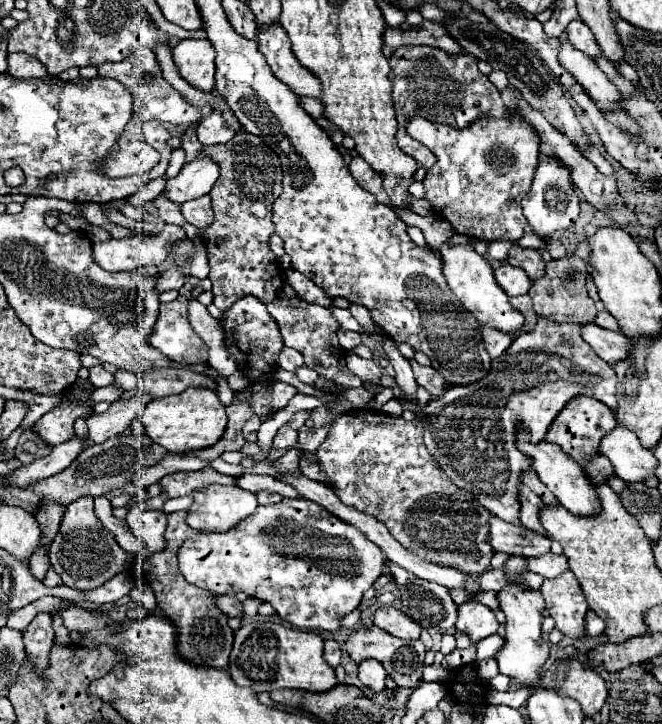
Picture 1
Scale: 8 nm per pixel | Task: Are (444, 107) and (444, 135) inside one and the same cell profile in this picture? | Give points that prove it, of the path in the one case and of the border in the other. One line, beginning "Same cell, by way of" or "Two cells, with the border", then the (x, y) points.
Two cells, with the border (431, 122), (465, 129), (467, 126), (472, 125), (477, 118), (482, 117), (484, 113), (502, 118), (509, 112)

